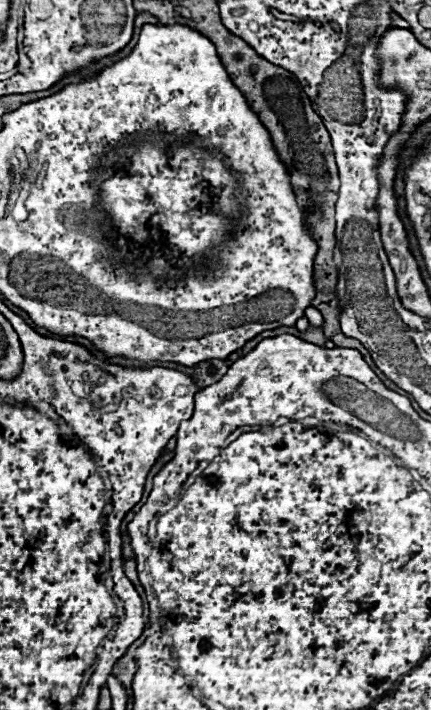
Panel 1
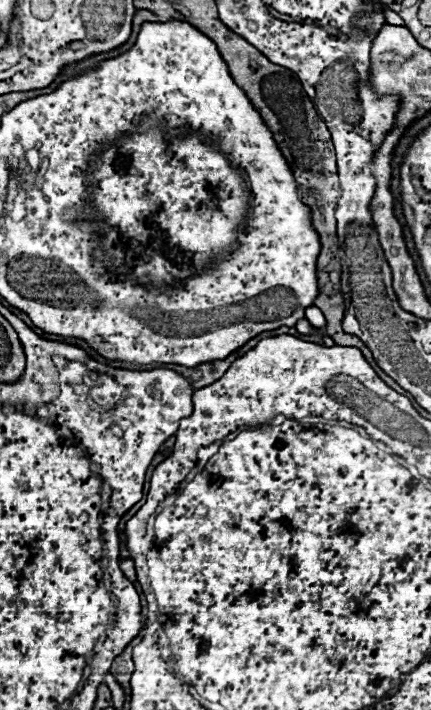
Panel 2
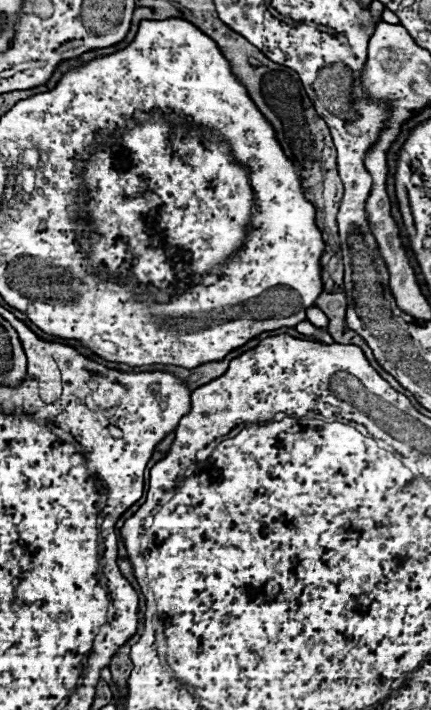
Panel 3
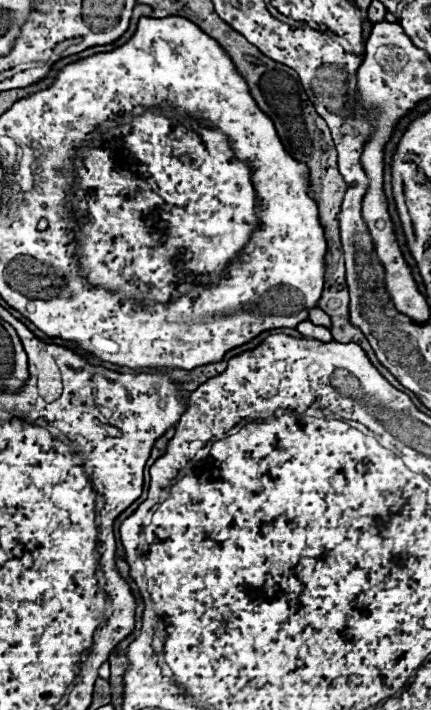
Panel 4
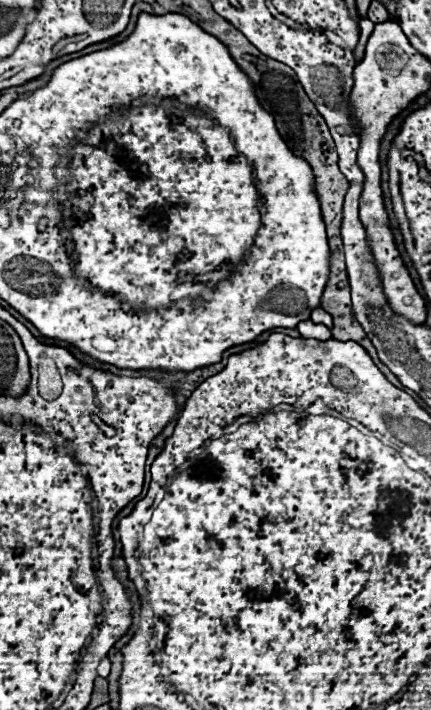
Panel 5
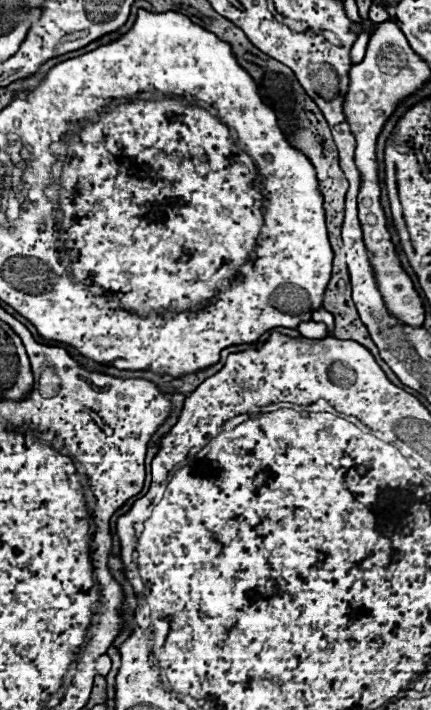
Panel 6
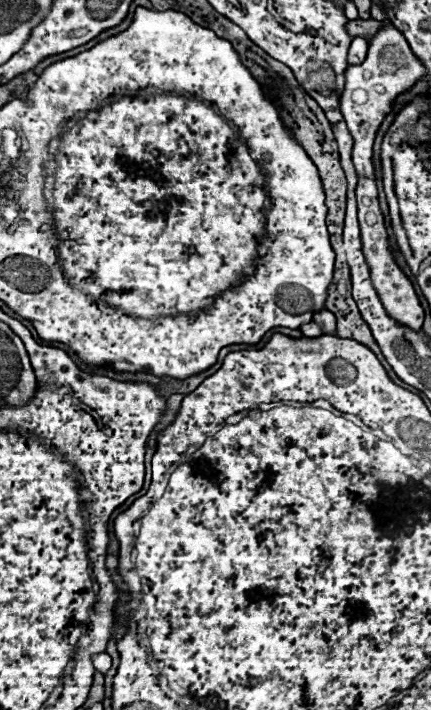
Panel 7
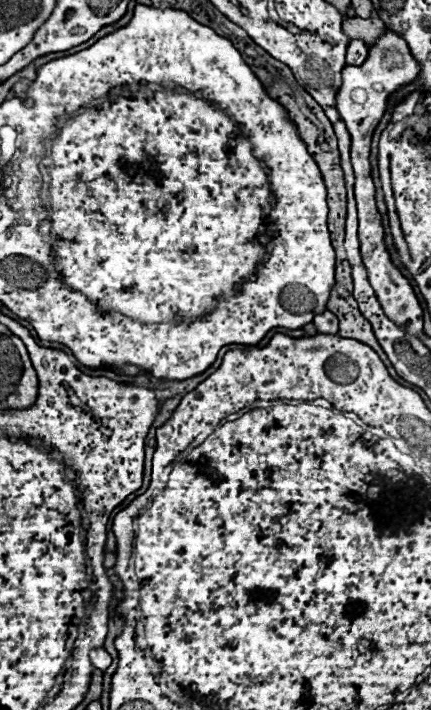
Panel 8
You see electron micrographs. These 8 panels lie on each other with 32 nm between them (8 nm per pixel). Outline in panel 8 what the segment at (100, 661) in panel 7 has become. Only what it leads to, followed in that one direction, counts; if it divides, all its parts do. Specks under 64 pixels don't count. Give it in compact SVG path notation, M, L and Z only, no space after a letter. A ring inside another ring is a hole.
M94 648L94 650L90 650L90 660L92 660L92 664L102 670L102 672L105 672L106 668L108 668L112 662L110 654L108 654L104 648Z

